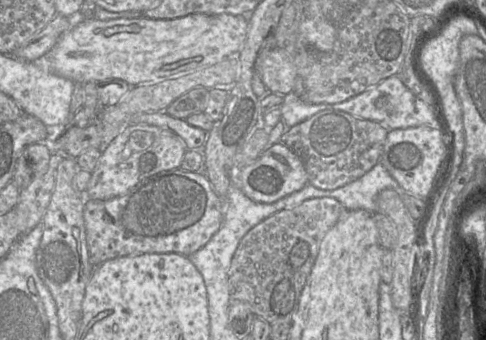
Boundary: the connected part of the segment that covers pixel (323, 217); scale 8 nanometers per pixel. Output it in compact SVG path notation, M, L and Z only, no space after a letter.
M311 198L294 208L271 215L250 229L240 240L231 260L228 271L230 300L248 303L256 317L270 324L277 321L291 321L298 309L302 291L314 265L320 244L344 211L344 206L335 198Z

